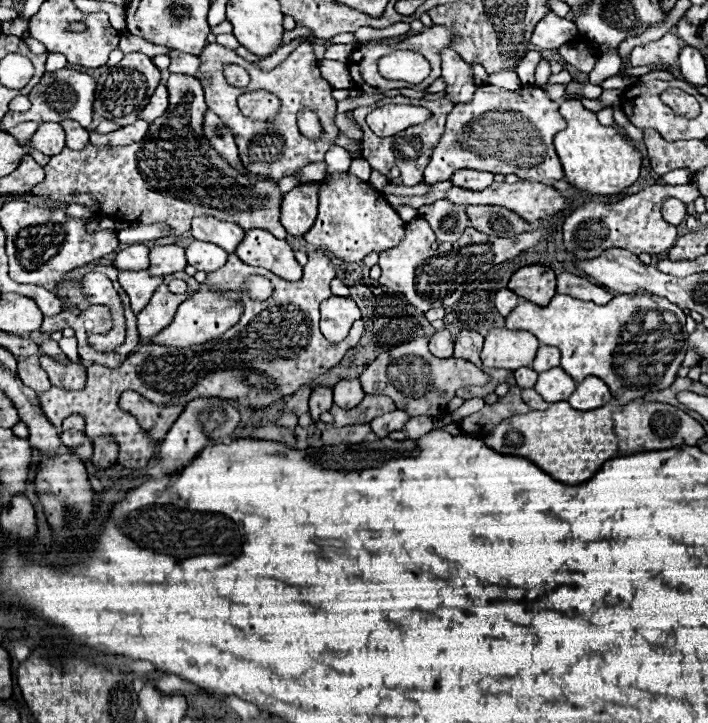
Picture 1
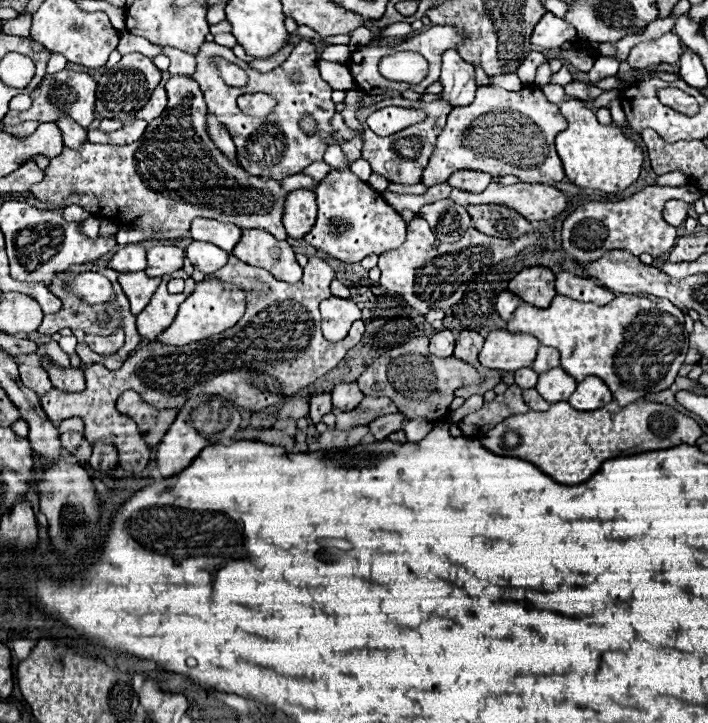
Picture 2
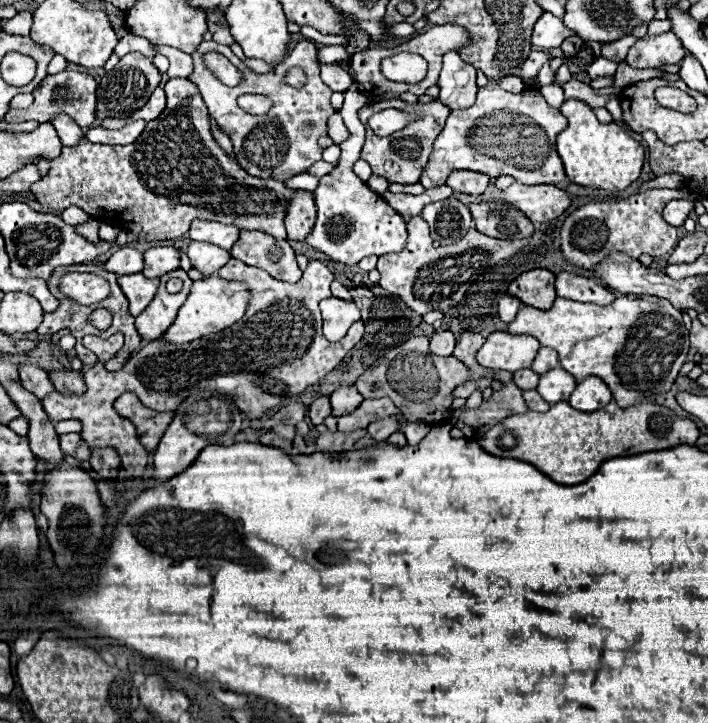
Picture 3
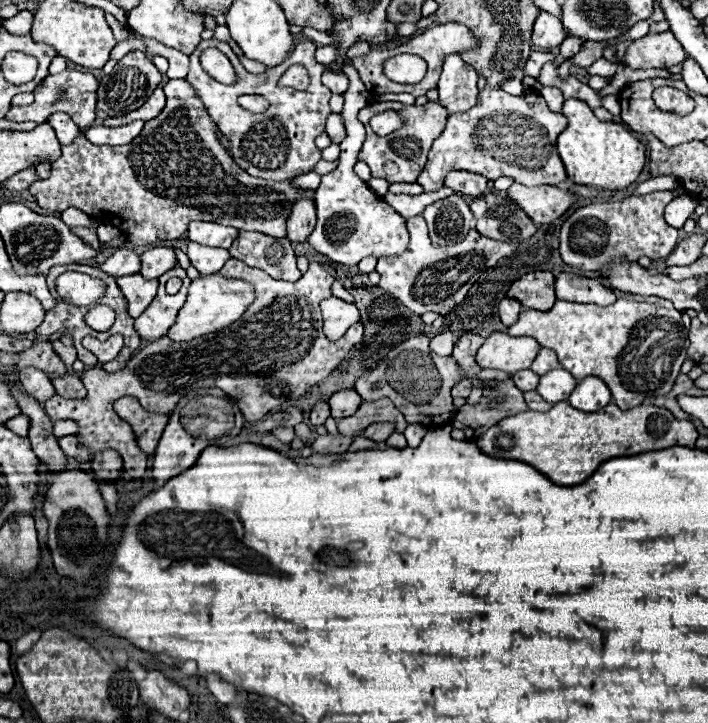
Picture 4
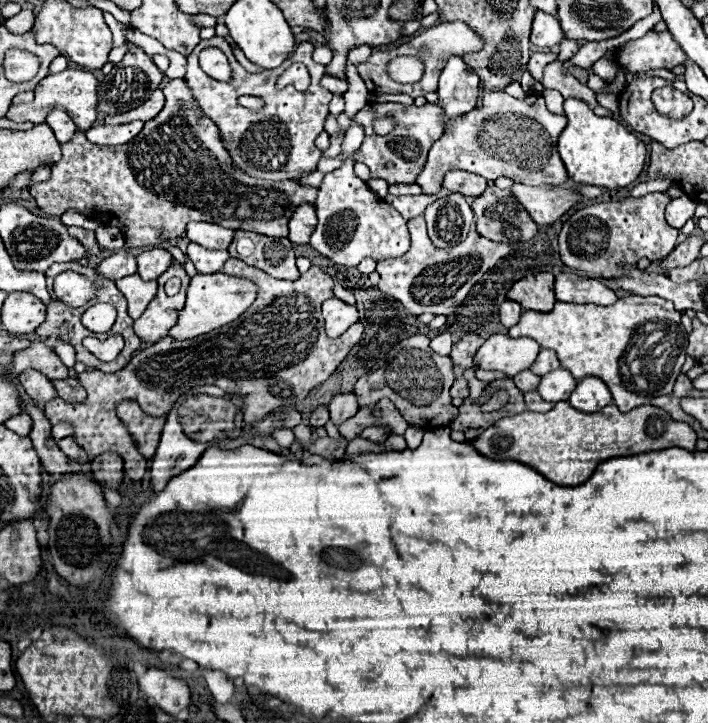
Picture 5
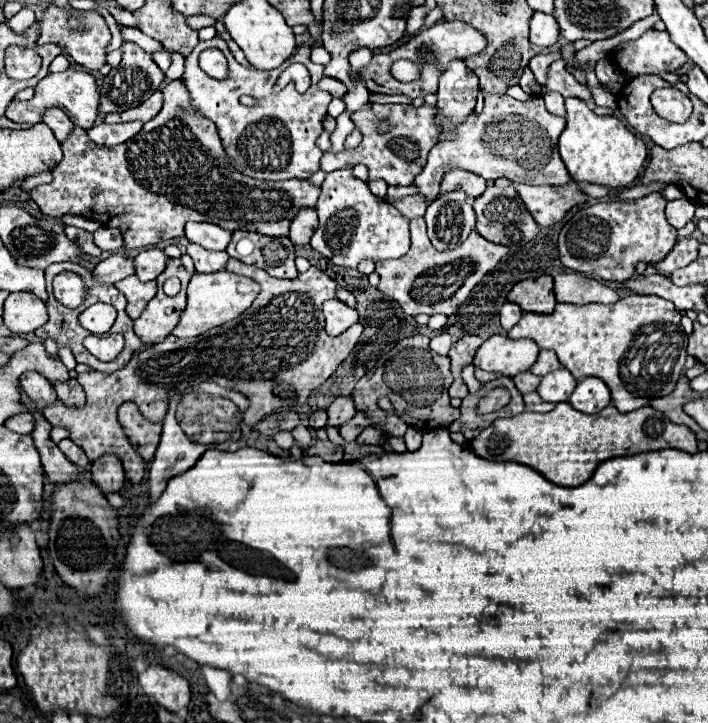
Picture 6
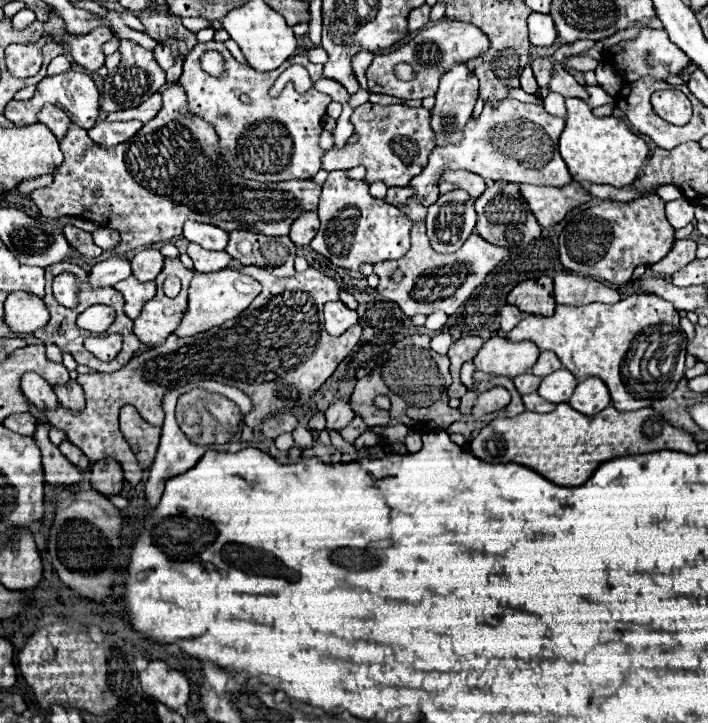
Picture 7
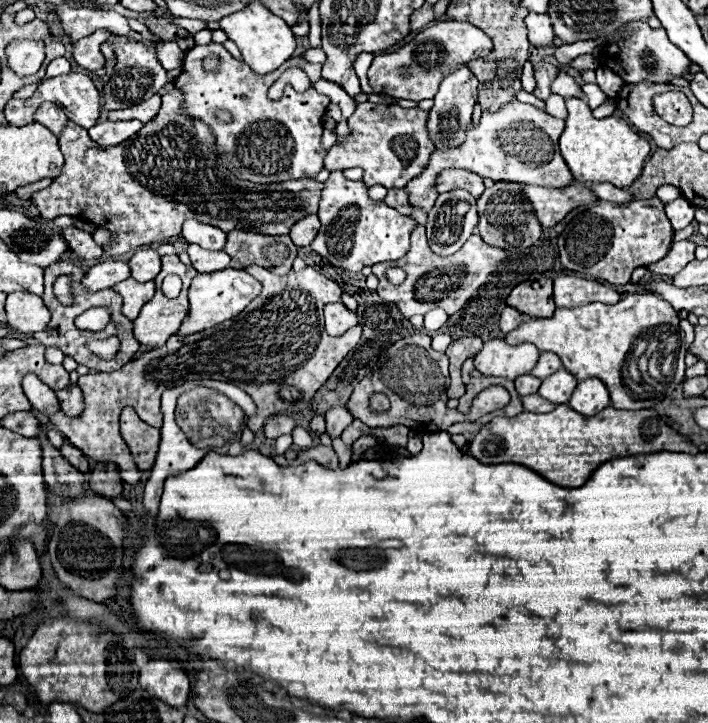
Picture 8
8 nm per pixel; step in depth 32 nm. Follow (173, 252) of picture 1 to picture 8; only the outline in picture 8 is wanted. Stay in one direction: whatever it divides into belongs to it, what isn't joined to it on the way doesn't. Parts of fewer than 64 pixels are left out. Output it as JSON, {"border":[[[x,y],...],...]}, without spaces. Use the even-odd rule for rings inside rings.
{"border":[[[150,248],[140,250],[130,258],[128,266],[134,280],[148,282],[148,280],[154,280],[156,274],[160,272],[160,256],[156,254],[156,250],[150,250]]]}

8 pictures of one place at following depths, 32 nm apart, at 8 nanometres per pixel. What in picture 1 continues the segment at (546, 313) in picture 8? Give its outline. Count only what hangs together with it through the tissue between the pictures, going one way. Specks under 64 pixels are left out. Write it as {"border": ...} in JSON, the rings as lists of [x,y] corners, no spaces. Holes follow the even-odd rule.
{"border":[[[540,264],[524,266],[510,278],[508,288],[536,306],[548,306],[556,294],[556,276],[550,268]]]}

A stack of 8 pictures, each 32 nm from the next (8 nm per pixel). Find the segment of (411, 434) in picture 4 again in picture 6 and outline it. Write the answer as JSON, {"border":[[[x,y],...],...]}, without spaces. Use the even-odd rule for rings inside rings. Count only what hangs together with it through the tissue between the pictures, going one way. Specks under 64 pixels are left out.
{"border":[[[408,428],[406,436],[404,436],[404,442],[408,446],[408,450],[418,450],[420,448],[420,442],[422,442],[422,432],[416,430],[416,428]]]}

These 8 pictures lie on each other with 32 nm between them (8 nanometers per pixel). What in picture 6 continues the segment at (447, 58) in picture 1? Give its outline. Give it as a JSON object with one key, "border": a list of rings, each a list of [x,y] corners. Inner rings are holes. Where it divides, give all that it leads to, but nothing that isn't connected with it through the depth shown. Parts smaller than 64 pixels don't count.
{"border":[[[454,60],[450,68],[440,76],[438,102],[436,102],[436,126],[440,128],[438,140],[454,140],[456,130],[468,114],[474,110],[478,98],[478,78],[466,68],[464,62]]]}

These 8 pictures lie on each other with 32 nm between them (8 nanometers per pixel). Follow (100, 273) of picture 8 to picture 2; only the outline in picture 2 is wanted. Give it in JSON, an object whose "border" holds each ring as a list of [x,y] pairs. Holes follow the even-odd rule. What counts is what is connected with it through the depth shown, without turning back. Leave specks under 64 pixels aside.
{"border":[[[130,244],[122,250],[118,250],[106,268],[112,268],[120,274],[124,272],[138,272],[138,270],[144,270],[146,268],[146,250],[136,246],[136,244]]]}

